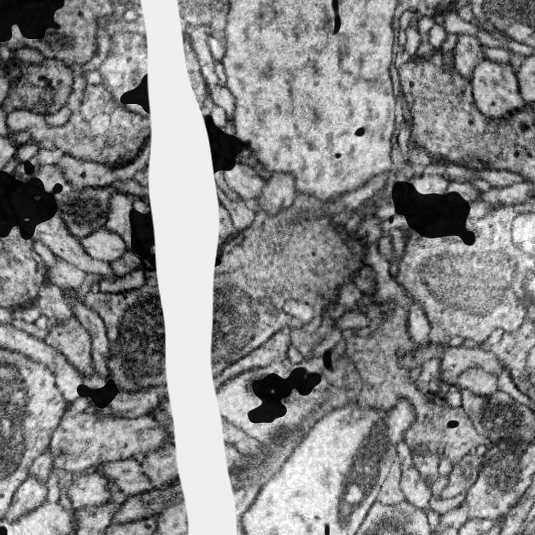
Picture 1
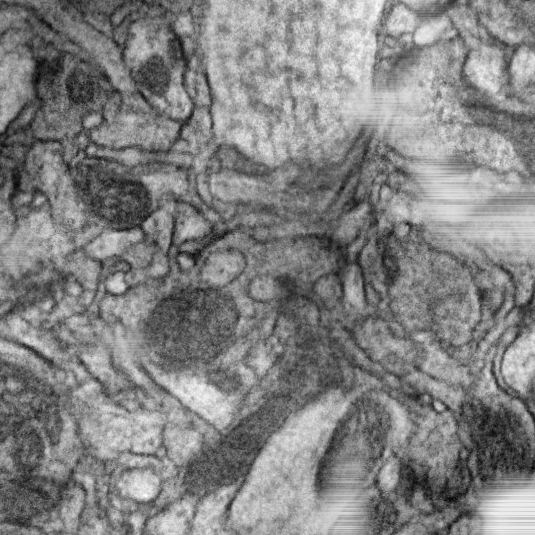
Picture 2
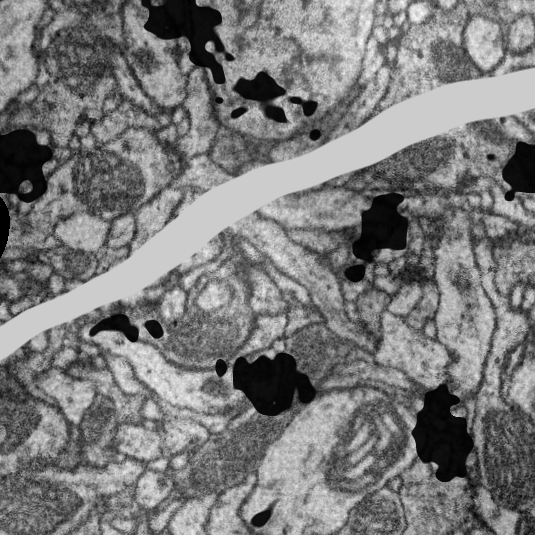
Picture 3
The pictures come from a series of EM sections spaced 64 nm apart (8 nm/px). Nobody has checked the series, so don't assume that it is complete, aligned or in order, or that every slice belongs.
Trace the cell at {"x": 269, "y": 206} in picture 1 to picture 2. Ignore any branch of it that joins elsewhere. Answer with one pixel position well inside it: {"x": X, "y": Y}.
{"x": 283, "y": 179}

